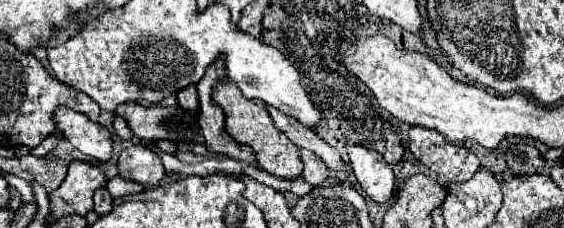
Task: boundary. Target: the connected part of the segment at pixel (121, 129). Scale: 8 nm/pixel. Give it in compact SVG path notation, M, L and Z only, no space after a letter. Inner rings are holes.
M114 115L112 125L114 131L125 141L130 141L132 137L132 131L128 126L127 122L120 116Z

